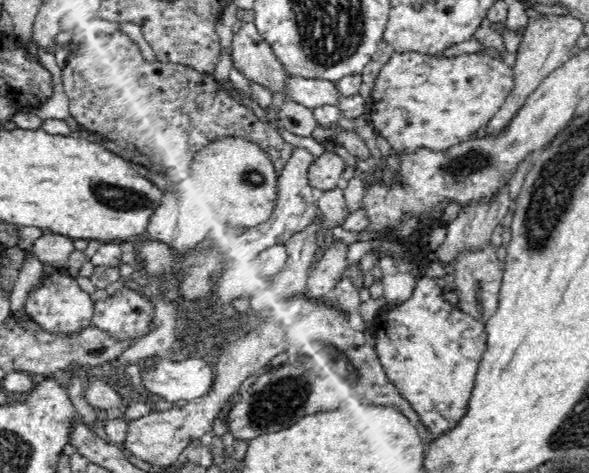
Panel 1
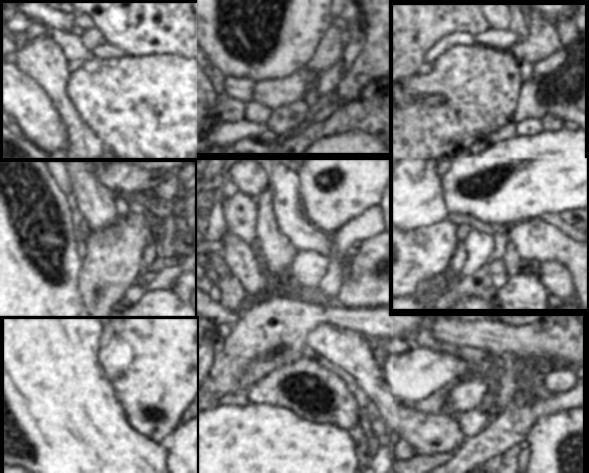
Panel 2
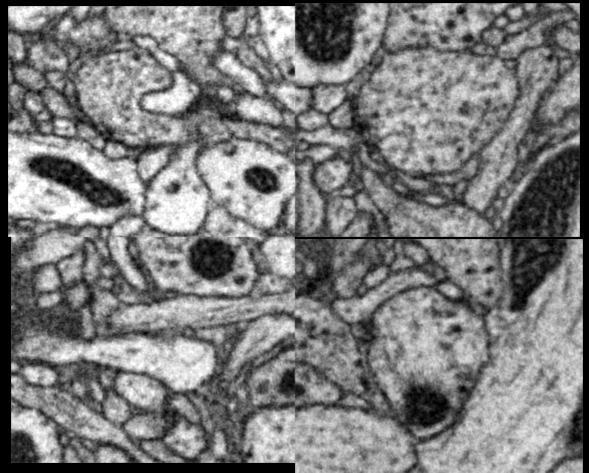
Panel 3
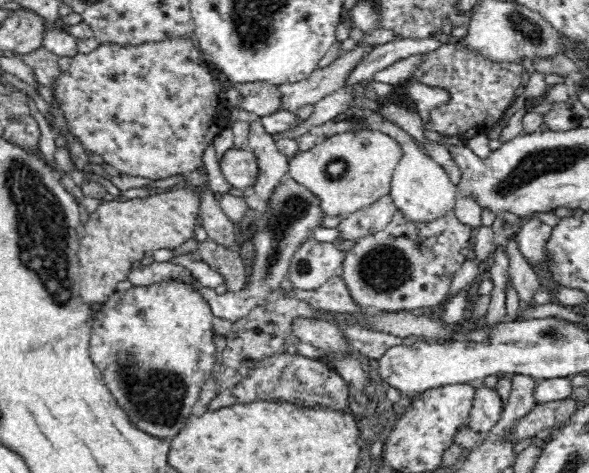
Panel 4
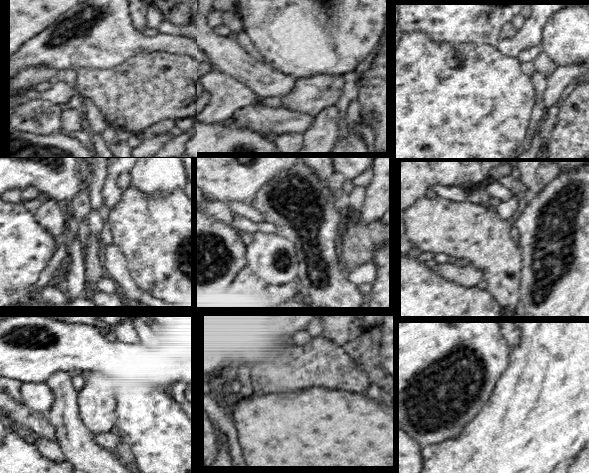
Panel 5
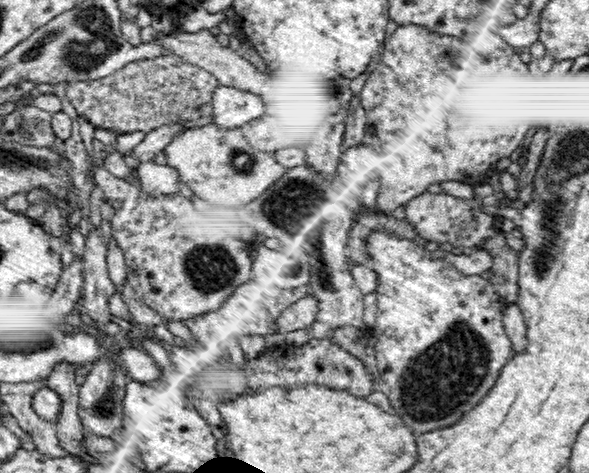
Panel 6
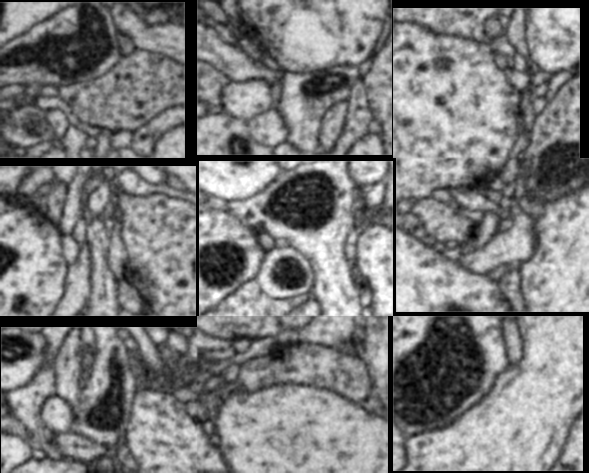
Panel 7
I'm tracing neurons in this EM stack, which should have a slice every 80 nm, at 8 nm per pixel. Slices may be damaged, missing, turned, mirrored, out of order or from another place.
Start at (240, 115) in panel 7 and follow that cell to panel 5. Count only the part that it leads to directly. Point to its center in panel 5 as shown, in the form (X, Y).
(227, 94)

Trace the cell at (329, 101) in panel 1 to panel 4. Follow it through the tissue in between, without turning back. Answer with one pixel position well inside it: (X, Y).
(322, 81)

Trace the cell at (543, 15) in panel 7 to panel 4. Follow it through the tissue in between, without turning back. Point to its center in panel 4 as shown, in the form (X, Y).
(21, 32)

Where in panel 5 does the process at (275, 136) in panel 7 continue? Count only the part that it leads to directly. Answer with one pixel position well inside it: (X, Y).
(261, 118)

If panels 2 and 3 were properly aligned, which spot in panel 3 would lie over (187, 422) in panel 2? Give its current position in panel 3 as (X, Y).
(397, 421)

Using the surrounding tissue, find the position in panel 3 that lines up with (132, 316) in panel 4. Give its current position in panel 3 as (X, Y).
(449, 318)

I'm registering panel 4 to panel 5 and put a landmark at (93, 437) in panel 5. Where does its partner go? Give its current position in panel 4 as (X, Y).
(489, 436)

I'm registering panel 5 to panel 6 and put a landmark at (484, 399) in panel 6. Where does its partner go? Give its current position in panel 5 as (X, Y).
(485, 410)

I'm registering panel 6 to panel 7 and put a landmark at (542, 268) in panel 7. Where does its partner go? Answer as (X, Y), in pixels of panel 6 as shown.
(544, 268)

